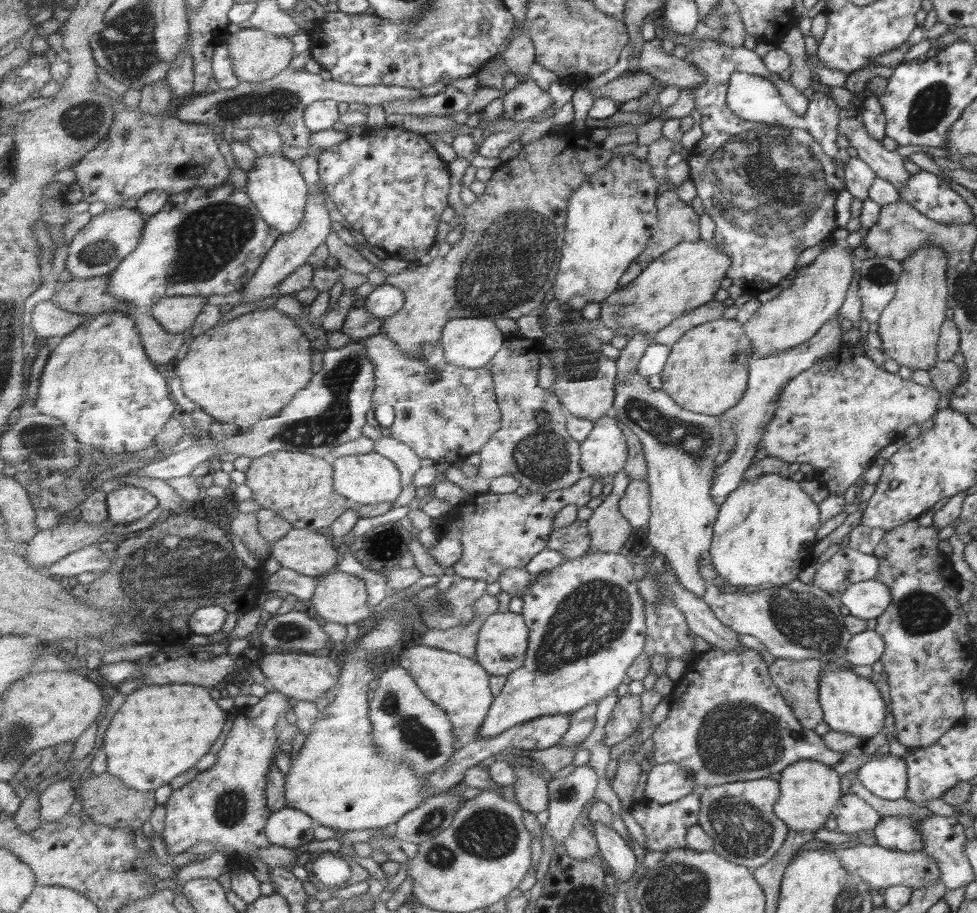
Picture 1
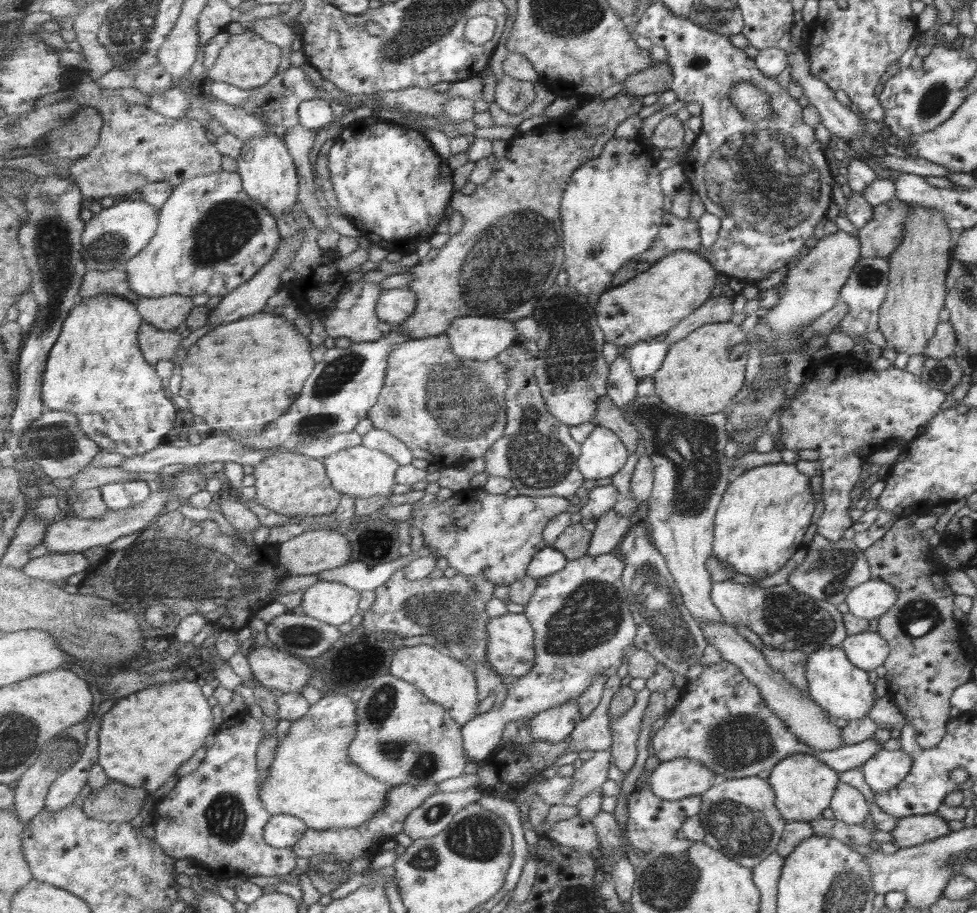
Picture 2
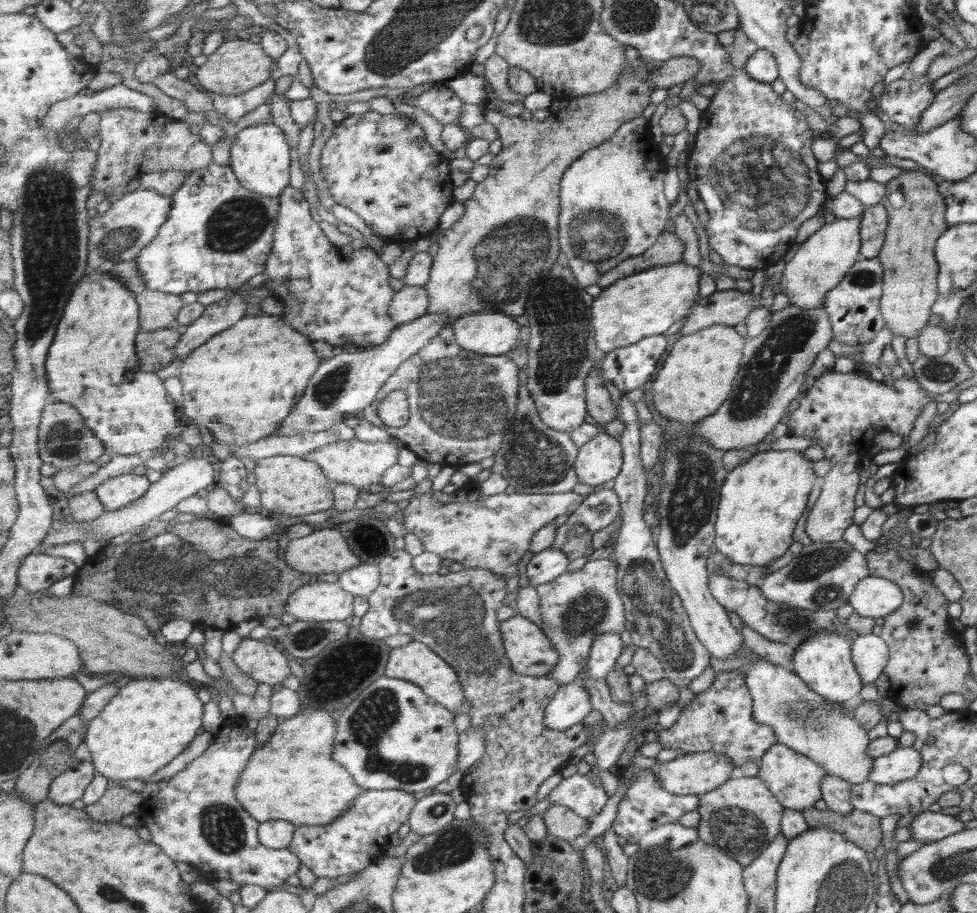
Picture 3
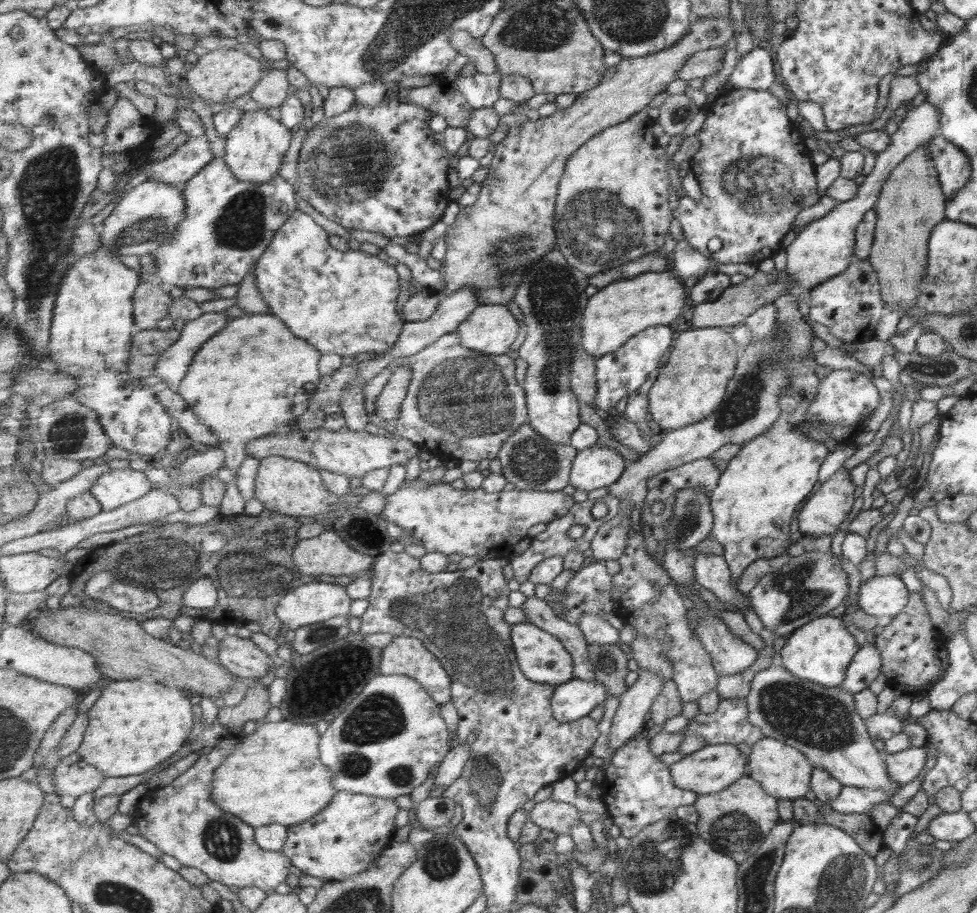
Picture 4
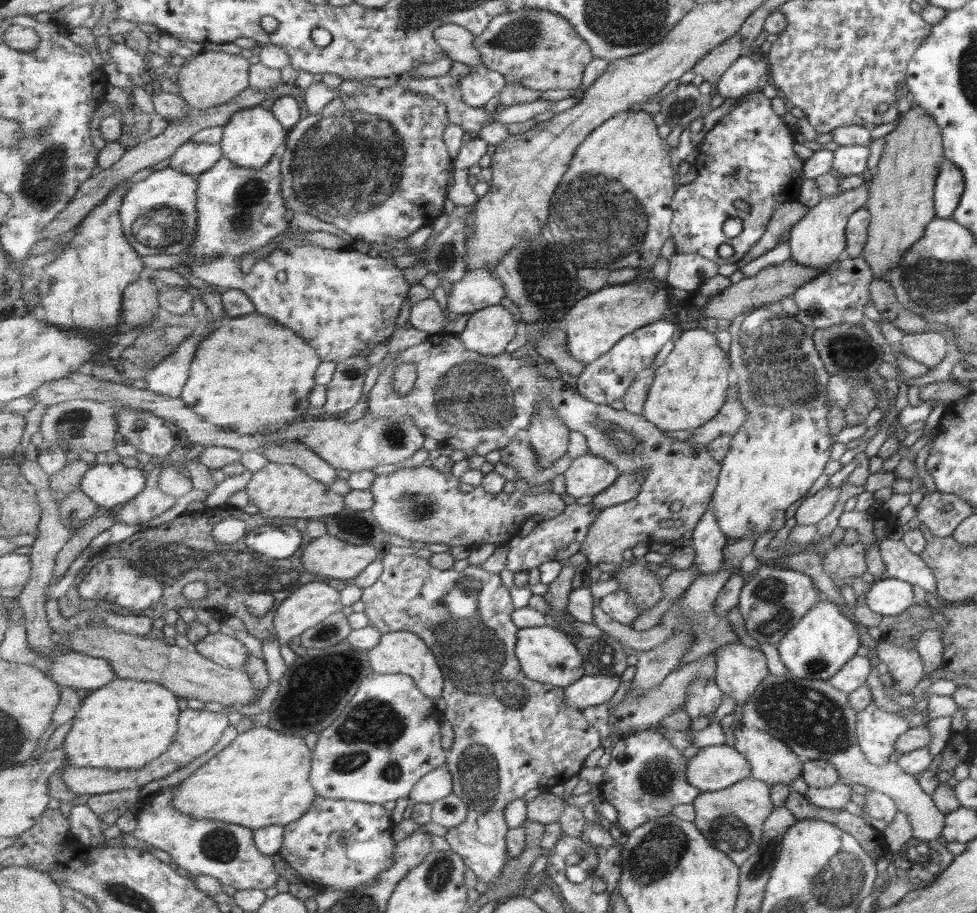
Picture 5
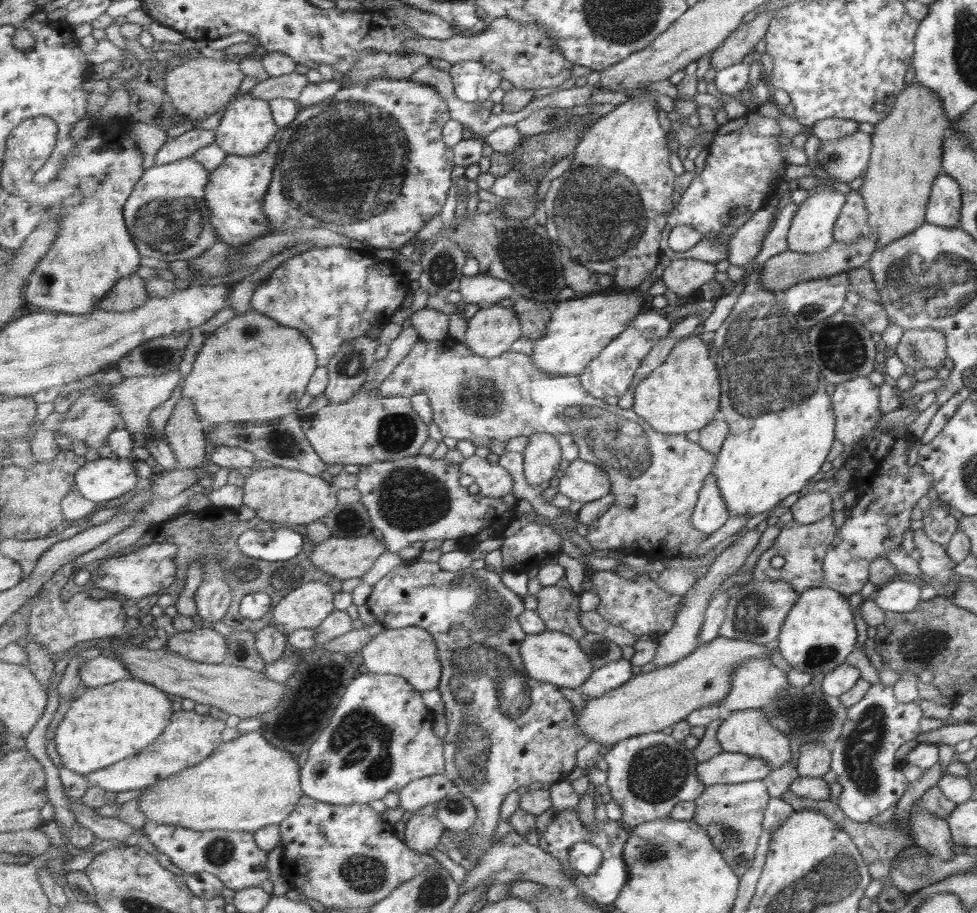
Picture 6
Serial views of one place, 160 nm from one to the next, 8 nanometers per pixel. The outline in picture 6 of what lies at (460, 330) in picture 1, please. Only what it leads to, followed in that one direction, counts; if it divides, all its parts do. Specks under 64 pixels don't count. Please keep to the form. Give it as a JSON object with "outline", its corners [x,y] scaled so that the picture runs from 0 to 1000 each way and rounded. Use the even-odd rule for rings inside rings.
{"outline":[[[503,334],[497,340],[489,340],[485,347],[480,350],[476,365],[476,377],[490,390],[507,392],[516,389],[523,383],[523,379],[536,368],[531,347],[526,340],[515,335]]]}

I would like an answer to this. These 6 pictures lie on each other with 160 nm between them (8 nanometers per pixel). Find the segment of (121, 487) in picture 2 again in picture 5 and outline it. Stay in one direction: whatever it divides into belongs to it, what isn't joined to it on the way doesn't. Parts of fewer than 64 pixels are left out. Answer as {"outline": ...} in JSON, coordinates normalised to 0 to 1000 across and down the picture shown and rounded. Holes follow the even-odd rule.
{"outline":[[[124,507],[117,508],[96,508],[87,519],[83,527],[82,535],[92,543],[100,553],[112,560],[117,560],[128,551],[139,545],[148,537],[149,522],[143,510],[130,512]]]}

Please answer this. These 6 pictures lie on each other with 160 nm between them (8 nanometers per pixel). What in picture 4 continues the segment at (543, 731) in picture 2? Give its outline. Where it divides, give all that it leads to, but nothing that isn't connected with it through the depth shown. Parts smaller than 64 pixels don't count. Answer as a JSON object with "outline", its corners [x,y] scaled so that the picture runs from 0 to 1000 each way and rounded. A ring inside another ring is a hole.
{"outline":[[[586,743],[569,752],[565,765],[565,777],[570,789],[576,793],[596,789],[621,767],[621,752],[615,747]]]}

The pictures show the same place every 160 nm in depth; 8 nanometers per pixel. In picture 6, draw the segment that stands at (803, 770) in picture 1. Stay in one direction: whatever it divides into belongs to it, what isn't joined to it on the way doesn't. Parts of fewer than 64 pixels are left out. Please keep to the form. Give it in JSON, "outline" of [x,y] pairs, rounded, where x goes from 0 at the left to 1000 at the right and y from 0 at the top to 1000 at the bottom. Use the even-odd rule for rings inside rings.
{"outline":[[[777,777],[749,778],[746,784],[734,795],[732,808],[741,824],[757,825],[783,832],[787,843],[794,843],[810,831],[808,811],[799,802],[787,795],[782,780]]]}

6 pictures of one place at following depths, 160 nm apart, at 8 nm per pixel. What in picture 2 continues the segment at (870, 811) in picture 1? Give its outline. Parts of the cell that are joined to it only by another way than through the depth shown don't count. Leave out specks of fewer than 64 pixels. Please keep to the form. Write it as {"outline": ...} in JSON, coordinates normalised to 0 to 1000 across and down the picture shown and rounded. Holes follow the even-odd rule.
{"outline":[[[858,857],[851,872],[849,887],[857,898],[865,903],[879,903],[886,897],[888,881],[883,872],[871,861]]]}

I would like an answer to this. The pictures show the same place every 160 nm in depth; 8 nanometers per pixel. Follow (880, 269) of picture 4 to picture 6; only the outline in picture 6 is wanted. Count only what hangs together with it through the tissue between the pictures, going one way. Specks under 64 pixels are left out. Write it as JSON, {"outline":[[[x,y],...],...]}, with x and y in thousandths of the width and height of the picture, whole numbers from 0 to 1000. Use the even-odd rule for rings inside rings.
{"outline":[[[933,88],[918,102],[914,118],[907,122],[894,137],[892,162],[885,189],[877,209],[884,221],[890,250],[887,258],[896,258],[896,274],[908,269],[910,264],[928,258],[936,250],[946,244],[946,232],[952,214],[955,196],[964,188],[964,153],[971,138],[970,129],[962,113],[962,107],[950,96]]]}

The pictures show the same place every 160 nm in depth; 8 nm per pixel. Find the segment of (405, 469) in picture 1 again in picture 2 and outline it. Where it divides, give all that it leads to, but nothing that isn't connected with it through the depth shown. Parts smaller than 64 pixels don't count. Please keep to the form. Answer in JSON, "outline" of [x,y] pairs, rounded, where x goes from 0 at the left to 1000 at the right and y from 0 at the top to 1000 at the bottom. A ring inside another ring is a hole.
{"outline":[[[380,470],[371,478],[371,486],[378,491],[383,491],[406,503],[409,510],[421,508],[424,503],[422,493],[403,475],[392,470]]]}

